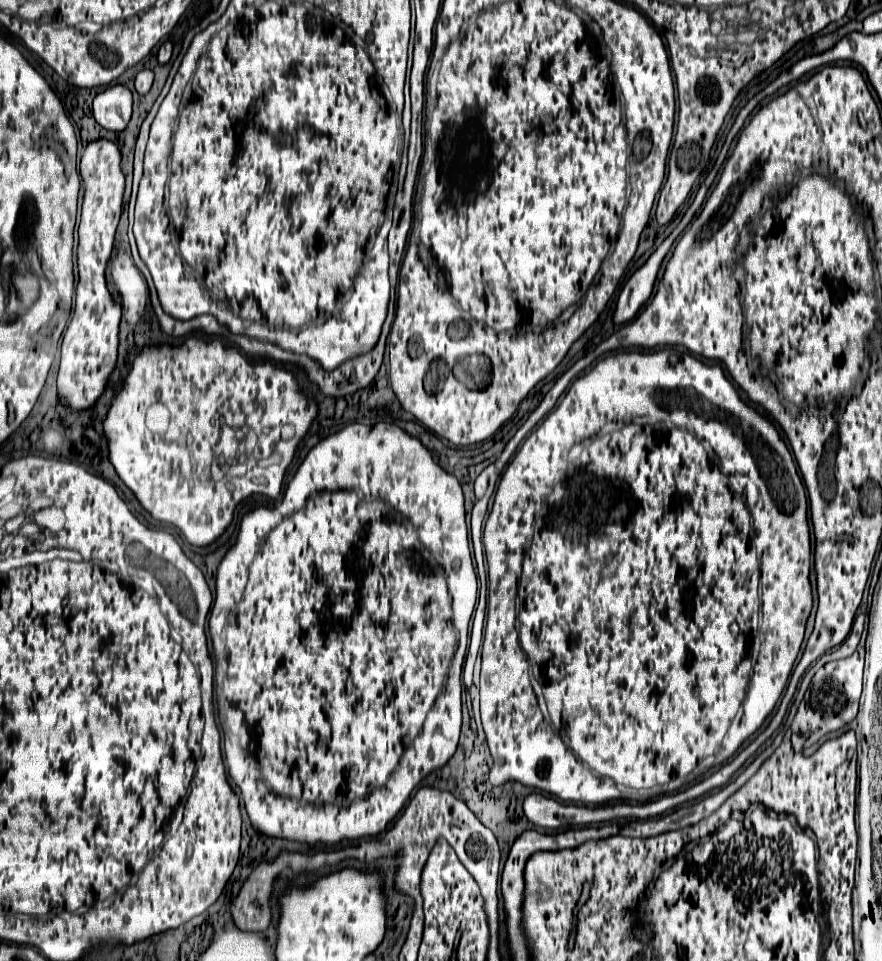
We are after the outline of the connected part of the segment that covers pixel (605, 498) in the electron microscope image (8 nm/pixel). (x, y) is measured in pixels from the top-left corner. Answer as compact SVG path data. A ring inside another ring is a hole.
M665 348L665 350L657 350L657 352L644 352L644 351L640 351L640 350L630 350L630 351L627 351L627 352L626 352L626 351L621 351L621 352L618 352L618 353L617 353L617 352L616 352L616 353L613 353L613 354L610 354L610 355L608 355L608 356L607 356L607 358L603 358L603 360L601 360L601 362L597 362L597 364L595 364L595 366L593 366L593 368L591 368L591 370L589 370L589 372L587 372L587 374L583 374L583 376L579 376L579 378L577 378L577 380L575 380L575 382L573 382L573 384L571 384L571 387L570 387L570 388L569 388L569 390L567 390L567 394L565 394L565 396L564 396L564 397L563 397L563 400L561 400L561 402L560 402L560 403L559 403L559 406L557 406L557 410L553 410L553 412L549 412L549 416L547 416L547 418L545 418L545 420L543 420L543 422L541 422L541 424L539 424L539 426L537 426L537 428L535 428L535 430L533 430L533 432L531 432L531 436L529 436L529 438L527 438L527 440L525 440L525 442L523 442L523 446L521 446L521 448L519 448L519 450L517 450L517 454L515 454L515 458L513 458L513 460L511 460L511 462L509 462L509 466L507 466L507 468L505 468L505 472L503 472L503 476L501 476L501 480L499 480L499 486L497 486L497 492L495 492L495 500L493 500L493 506L491 506L491 512L489 512L489 516L487 516L487 520L485 520L485 528L483 528L483 548L485 548L485 558L487 558L487 574L489 574L489 606L487 606L487 628L485 628L485 640L483 640L483 645L482 645L482 650L481 650L481 653L482 653L482 654L481 654L481 658L482 658L482 662L481 662L481 672L480 672L480 682L479 682L479 690L480 690L480 716L481 716L481 722L483 722L483 730L485 730L485 736L487 736L487 744L489 744L489 749L490 749L490 753L491 753L491 756L492 756L492 757L493 757L493 760L495 760L495 762L493 762L493 766L492 766L492 768L491 768L491 769L490 769L490 773L489 773L489 782L490 782L490 783L491 783L491 784L493 784L493 787L496 787L496 786L501 786L501 784L505 784L505 782L511 782L511 780L515 780L515 782L523 782L523 784L525 784L525 786L529 786L529 788L537 788L537 790L541 790L541 792L547 792L547 794L551 794L551 796L557 796L557 798L559 798L559 800L563 800L563 802L581 802L581 804L593 804L593 806L597 806L597 804L609 804L609 802L617 802L617 801L630 801L630 802L635 802L635 803L639 803L639 802L641 802L641 794L637 794L637 796L631 796L631 794L629 794L629 792L627 792L627 790L623 790L623 792L621 792L621 788L619 788L619 786L625 786L625 788L637 788L637 792L649 792L649 798L651 798L651 800L652 800L652 799L654 799L654 798L657 798L657 796L663 796L663 794L669 794L669 792L675 792L675 790L680 790L680 789L681 789L681 788L682 788L682 787L684 787L684 786L685 786L685 785L687 785L687 784L688 784L688 783L689 783L689 784L693 784L693 782L697 782L697 780L699 780L699 778L701 778L701 776L703 776L703 774L704 774L704 773L706 773L706 772L707 772L707 771L708 771L708 770L709 770L709 769L710 769L710 768L713 768L713 766L719 766L719 764L723 764L723 762L727 762L727 760L729 760L729 758L731 758L731 756L733 756L733 754L735 754L735 752L737 752L737 748L739 748L739 746L741 746L741 744L743 744L743 740L747 740L747 738L749 738L749 736L751 736L751 734L755 734L755 732L757 732L757 730L759 730L759 728L761 728L761 724L763 724L763 722L765 722L765 718L767 718L767 716L769 716L769 714L771 714L771 712L773 712L773 708L775 708L775 704L777 704L777 702L779 702L779 698L781 698L781 694L783 694L783 690L785 690L785 686L787 686L787 682L789 682L789 676L791 676L791 672L793 672L793 664L795 664L795 660L797 660L797 654L799 654L799 650L801 650L801 644L803 644L803 638L805 638L805 624L807 624L807 618L809 618L809 614L811 614L811 608L813 608L813 590L811 590L811 582L809 582L809 574L811 574L811 564L813 564L813 556L811 556L811 532L809 532L809 520L807 520L807 508L809 508L809 500L807 500L807 490L805 490L805 484L803 484L803 480L801 480L801 476L799 476L799 470L797 470L797 464L795 464L795 460L793 460L793 454L791 454L791 450L789 450L789 448L787 448L787 444L785 444L785 440L783 440L783 438L781 438L781 434L779 434L779 430L777 430L777 426L775 426L775 424L773 424L773 422L771 422L771 420L769 420L769 418L767 418L767 416L765 416L765 414L759 414L759 412L757 412L757 410L755 410L755 408L751 408L751 406L749 406L749 404L747 404L747 402L743 402L743 400L741 400L741 396L739 396L739 392L737 392L737 388L735 388L735 386L733 386L733 384L731 384L731 382L729 382L729 378L727 378L727 376L725 376L725 372L723 372L723 368L721 368L721 366L719 366L719 364L713 364L713 366L709 366L709 364L703 364L703 362L701 362L701 360L699 360L699 358L695 358L695 356L693 356L693 354L689 354L689 352L685 352L685 350L681 350L681 352L679 352L679 350L673 350L673 348ZM607 422L623 422L623 428L621 428L621 430L613 430L613 432L609 432L609 434L605 434L605 436L597 436L597 435L598 435L598 434L599 434L599 432L601 432L601 428L603 428L603 426L605 426L605 424L607 424ZM701 440L707 440L707 442L709 442L709 444L711 444L711 448L713 448L713 452L715 452L715 456L717 456L717 460L719 460L719 464L717 464L717 466L715 466L715 464L713 464L713 462L711 462L711 460L709 460L709 454L707 454L707 450L705 450L705 448L703 448L703 444L701 444ZM741 508L747 508L747 510L749 510L749 516L751 516L751 520L749 520L749 524L745 524L745 526L743 526L743 528L741 528L741 516L737 516L737 512L741 512ZM517 582L519 582L519 585L518 585L518 597L519 597L519 599L520 599L520 600L521 600L521 601L522 601L522 606L521 606L521 610L520 610L520 611L519 611L519 614L518 614L518 618L517 618L517 614L515 614L515 598L517 598ZM531 662L533 662L533 664L537 664L537 666L539 666L539 670L541 670L541 678L539 678L539 682L543 682L543 696L545 696L545 702L547 702L547 704L546 704L546 706L547 706L547 710L548 710L548 713L549 713L549 714L548 714L548 715L549 715L549 717L551 717L551 718L550 718L550 722L551 722L551 723L550 723L550 724L545 724L545 720L543 720L543 714L541 714L541 710L539 710L539 706L537 706L537 698L535 698L535 692L533 692L533 688L531 688L531 682L529 682L529 666L531 666Z

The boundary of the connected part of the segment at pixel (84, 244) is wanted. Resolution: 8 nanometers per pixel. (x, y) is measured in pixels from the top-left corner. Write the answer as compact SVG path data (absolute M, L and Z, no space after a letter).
M105 138L91 142L83 152L79 172L85 188L81 204L81 222L79 222L79 246L77 246L79 284L75 288L77 296L75 312L61 344L61 366L57 376L57 388L61 400L67 406L91 408L103 394L107 378L115 368L119 346L117 334L119 334L121 308L109 294L105 282L105 268L113 250L125 188L119 148Z

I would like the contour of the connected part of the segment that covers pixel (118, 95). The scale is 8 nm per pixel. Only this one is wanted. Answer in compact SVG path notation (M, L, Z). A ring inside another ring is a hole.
M121 84L105 88L93 100L95 122L111 132L123 132L131 120L131 112L133 112L131 90Z

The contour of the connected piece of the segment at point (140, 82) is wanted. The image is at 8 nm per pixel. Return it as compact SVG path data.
M149 68L141 70L141 72L137 74L137 78L135 78L135 90L137 90L137 94L141 94L141 96L143 96L143 94L147 94L147 92L151 90L153 78L155 78L153 70L149 70Z

